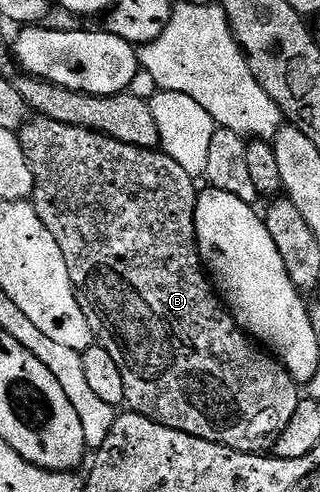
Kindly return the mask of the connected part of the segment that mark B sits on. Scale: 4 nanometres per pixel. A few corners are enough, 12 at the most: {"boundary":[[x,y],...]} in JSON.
{"boundary":[[33,116],[30,204],[127,408],[260,455],[302,389],[163,151]]}

